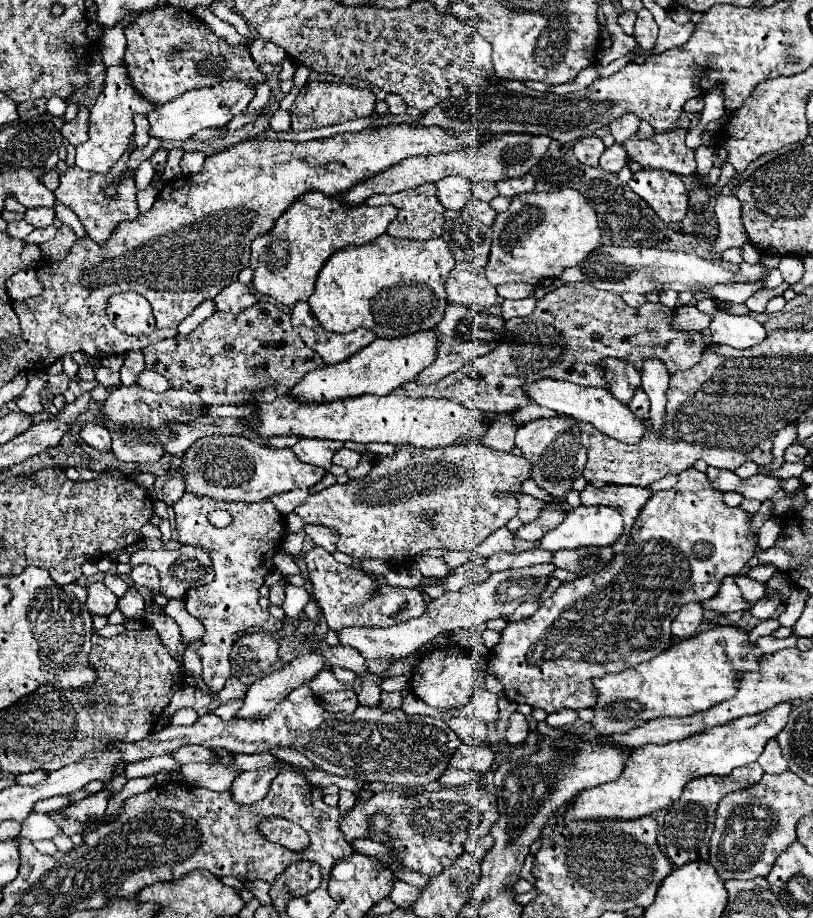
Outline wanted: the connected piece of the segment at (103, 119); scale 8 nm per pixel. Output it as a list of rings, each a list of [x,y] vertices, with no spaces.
[[[124,65],[108,67],[106,79],[104,79],[104,89],[98,95],[96,105],[90,109],[88,141],[76,147],[76,165],[90,173],[100,173],[100,175],[110,173],[110,169],[116,165],[116,161],[126,153],[126,149],[132,143],[132,129],[130,129],[132,115],[146,113],[152,109],[154,109],[154,105],[150,105],[146,99],[142,99],[142,95],[138,95],[130,87],[130,77],[126,75]]]

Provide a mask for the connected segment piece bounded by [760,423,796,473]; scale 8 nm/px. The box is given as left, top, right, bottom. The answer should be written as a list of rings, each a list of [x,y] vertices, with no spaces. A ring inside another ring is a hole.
[[[790,423],[788,427],[778,431],[778,435],[774,437],[774,449],[772,449],[774,463],[770,467],[760,467],[760,473],[778,469],[784,463],[784,451],[786,451],[786,447],[792,445],[792,443],[796,443],[796,423]]]

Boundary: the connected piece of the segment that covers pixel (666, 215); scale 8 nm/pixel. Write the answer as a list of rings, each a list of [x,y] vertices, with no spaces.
[[[642,167],[632,175],[628,187],[642,197],[664,223],[678,223],[688,211],[686,185],[680,175],[672,171]]]

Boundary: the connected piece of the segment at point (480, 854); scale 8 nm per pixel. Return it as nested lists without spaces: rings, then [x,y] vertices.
[[[484,835],[482,839],[470,839],[470,841],[466,841],[466,843],[464,843],[464,849],[466,849],[468,853],[472,853],[472,855],[480,861],[480,859],[484,859],[484,855],[490,851],[492,845],[494,845],[492,835]]]

